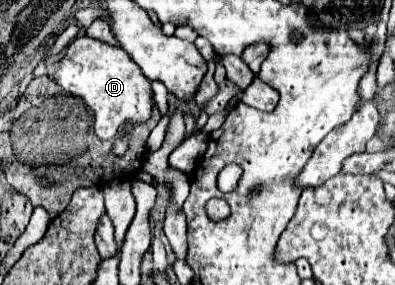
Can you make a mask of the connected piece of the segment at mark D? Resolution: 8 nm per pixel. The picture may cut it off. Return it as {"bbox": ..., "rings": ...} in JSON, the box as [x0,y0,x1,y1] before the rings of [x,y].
{"bbox":[52,36,154,140],"rings":[[[88,36],[76,38],[52,76],[64,90],[82,98],[94,112],[94,130],[100,140],[114,138],[126,126],[136,126],[152,116],[154,90],[134,60],[122,50]]]}

